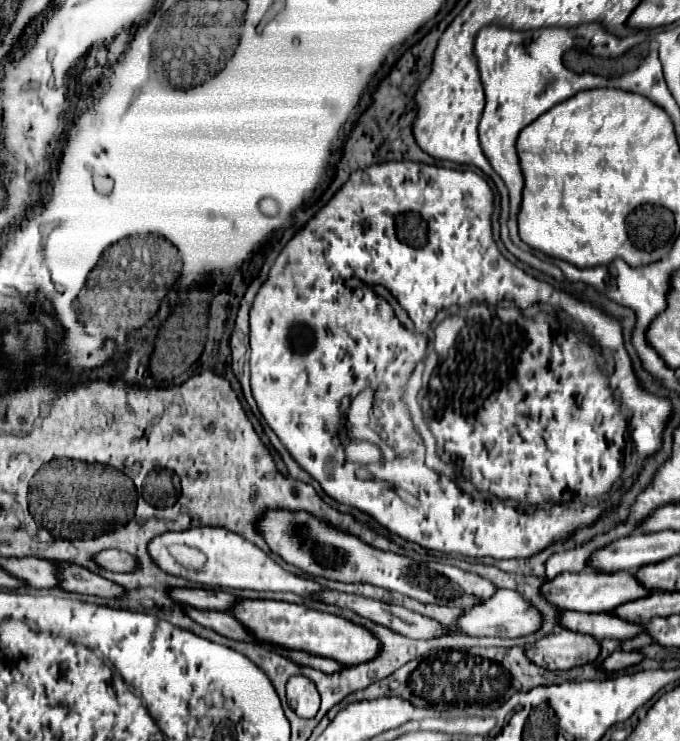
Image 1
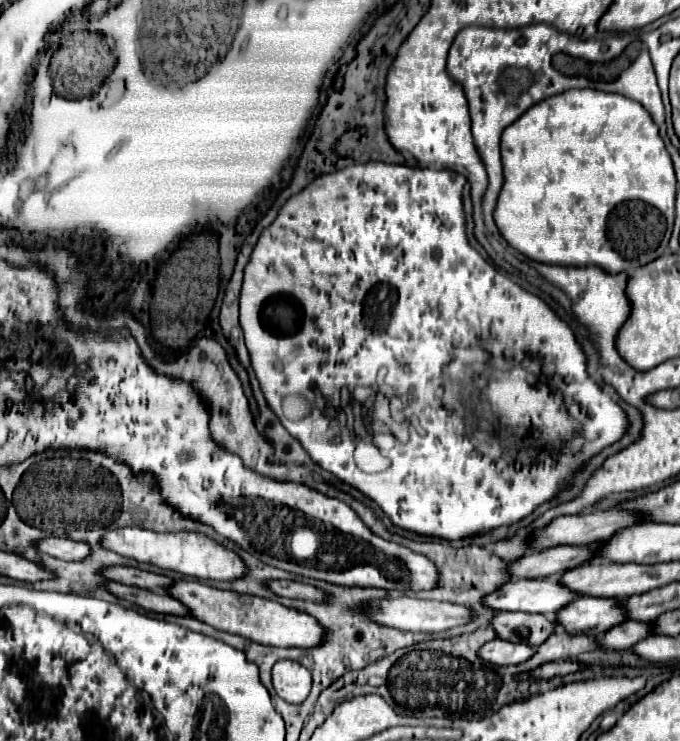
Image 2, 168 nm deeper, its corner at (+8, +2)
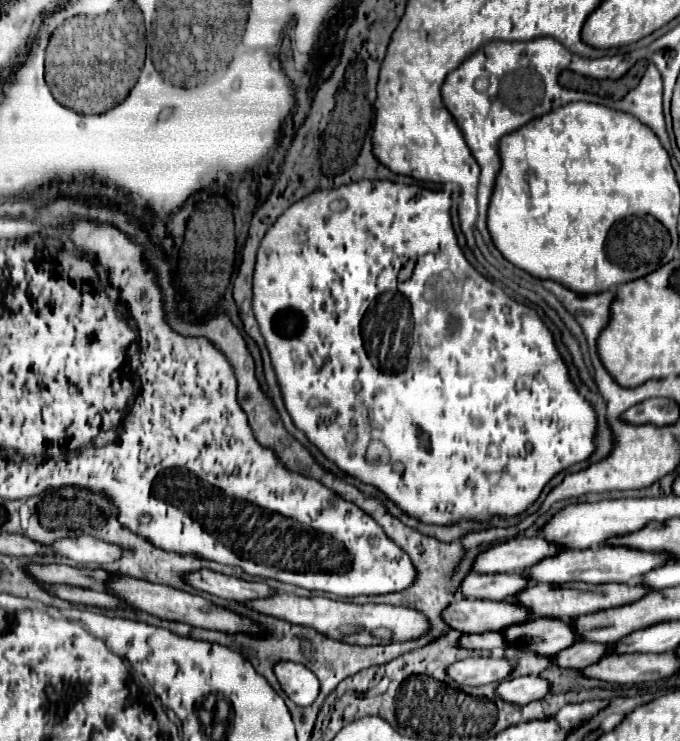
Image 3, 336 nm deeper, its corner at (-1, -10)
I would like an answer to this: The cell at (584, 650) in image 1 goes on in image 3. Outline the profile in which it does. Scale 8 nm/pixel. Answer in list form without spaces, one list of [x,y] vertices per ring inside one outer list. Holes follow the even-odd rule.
[[[464,658],[446,668],[448,678],[464,686],[502,682],[510,672],[512,664],[506,658]]]

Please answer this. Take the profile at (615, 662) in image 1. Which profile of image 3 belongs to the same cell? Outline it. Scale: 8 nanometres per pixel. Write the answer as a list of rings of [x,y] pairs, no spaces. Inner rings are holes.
[[[524,676],[516,680],[504,680],[496,688],[496,694],[510,704],[528,704],[534,700],[542,700],[550,690],[550,684],[538,676]]]

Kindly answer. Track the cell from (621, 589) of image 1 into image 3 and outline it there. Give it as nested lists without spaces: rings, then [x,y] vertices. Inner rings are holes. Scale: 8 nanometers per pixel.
[[[454,600],[442,610],[444,622],[462,634],[500,632],[508,624],[520,624],[530,618],[530,612],[514,602],[494,600]]]

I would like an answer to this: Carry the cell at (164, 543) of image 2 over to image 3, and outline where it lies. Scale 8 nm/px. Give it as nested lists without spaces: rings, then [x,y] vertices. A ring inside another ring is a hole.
[[[68,536],[58,538],[50,544],[50,548],[72,562],[78,564],[106,564],[120,558],[120,548],[108,544],[94,536]]]

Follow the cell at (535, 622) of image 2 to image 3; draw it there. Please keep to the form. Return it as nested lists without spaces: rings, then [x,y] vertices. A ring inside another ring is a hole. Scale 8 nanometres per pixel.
[[[482,632],[482,634],[464,634],[458,642],[468,650],[492,650],[492,648],[508,648],[508,642],[502,640],[500,632]]]

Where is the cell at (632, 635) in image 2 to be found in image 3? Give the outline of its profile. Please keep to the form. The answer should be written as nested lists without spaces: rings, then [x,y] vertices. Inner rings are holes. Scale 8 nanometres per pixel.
[[[574,642],[570,648],[560,650],[554,654],[550,660],[558,668],[586,668],[588,664],[594,664],[606,654],[606,644],[584,644],[584,642]]]

